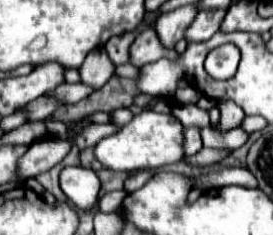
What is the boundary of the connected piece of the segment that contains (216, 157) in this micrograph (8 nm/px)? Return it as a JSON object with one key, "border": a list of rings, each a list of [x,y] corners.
{"border":[[[202,149],[198,151],[198,155],[194,155],[194,159],[188,159],[194,165],[212,165],[218,163],[220,159],[224,159],[228,155],[228,151],[218,151],[218,149]]]}

